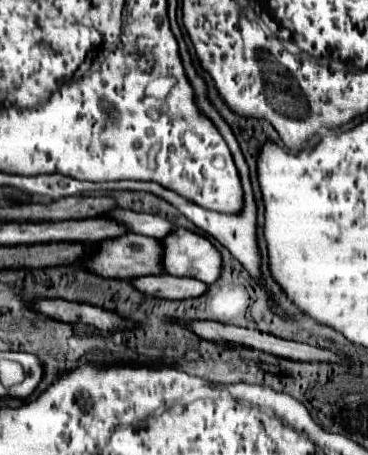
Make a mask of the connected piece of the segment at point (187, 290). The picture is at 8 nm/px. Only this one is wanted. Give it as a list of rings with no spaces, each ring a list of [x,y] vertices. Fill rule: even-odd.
[[[144,276],[142,280],[132,280],[132,284],[146,296],[160,296],[168,300],[188,300],[198,298],[208,292],[208,286],[194,278],[180,276]]]

